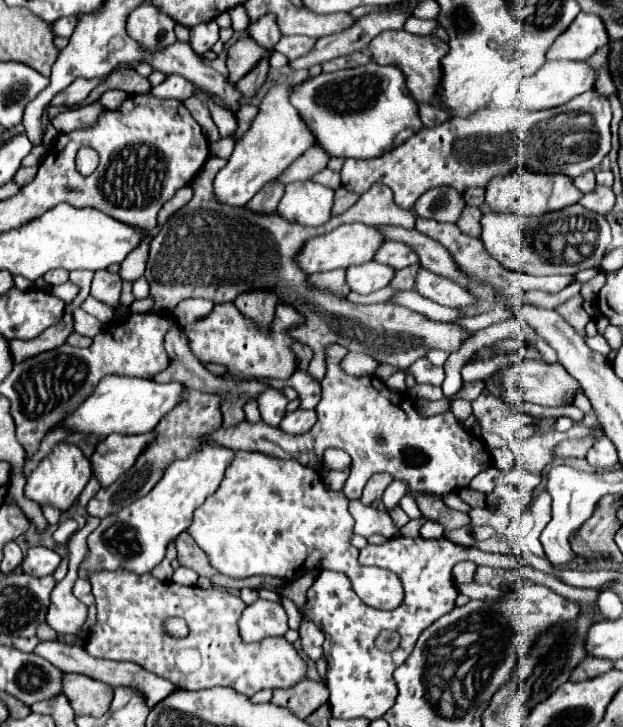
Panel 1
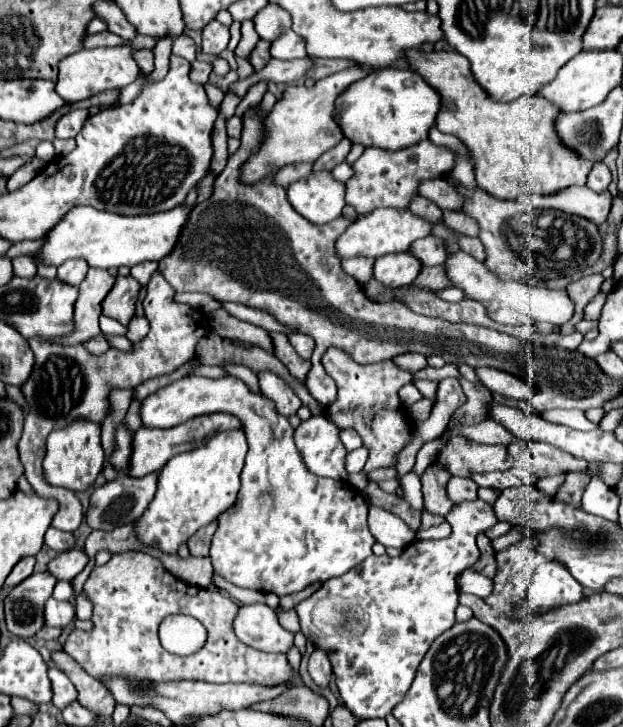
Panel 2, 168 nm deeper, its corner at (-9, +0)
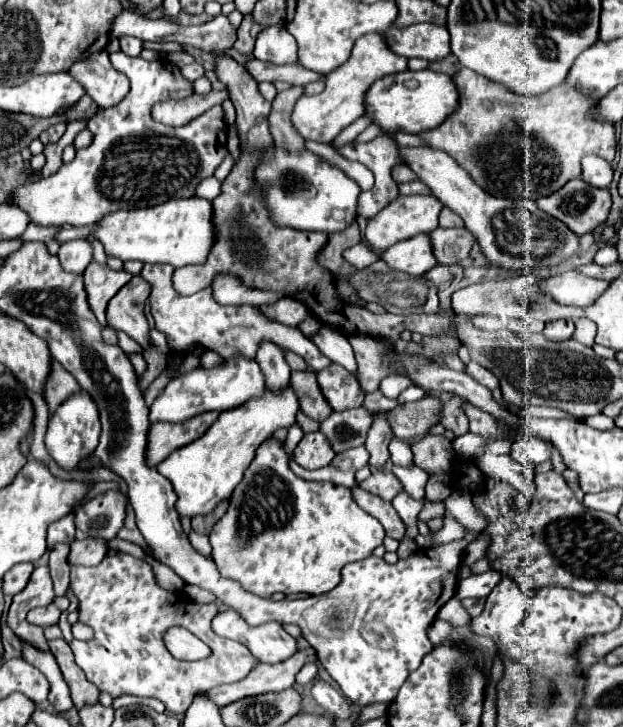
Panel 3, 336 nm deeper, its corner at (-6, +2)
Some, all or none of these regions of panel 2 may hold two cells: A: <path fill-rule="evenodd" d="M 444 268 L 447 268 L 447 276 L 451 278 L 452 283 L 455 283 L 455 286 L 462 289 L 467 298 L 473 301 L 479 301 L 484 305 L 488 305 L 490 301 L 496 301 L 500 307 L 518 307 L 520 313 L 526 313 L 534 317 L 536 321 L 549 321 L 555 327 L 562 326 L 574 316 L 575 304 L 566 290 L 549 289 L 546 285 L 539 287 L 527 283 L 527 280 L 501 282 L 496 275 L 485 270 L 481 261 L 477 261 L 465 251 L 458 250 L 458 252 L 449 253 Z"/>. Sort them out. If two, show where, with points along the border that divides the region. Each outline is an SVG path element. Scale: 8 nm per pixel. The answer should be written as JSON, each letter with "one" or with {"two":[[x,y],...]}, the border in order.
{"A":"one"}

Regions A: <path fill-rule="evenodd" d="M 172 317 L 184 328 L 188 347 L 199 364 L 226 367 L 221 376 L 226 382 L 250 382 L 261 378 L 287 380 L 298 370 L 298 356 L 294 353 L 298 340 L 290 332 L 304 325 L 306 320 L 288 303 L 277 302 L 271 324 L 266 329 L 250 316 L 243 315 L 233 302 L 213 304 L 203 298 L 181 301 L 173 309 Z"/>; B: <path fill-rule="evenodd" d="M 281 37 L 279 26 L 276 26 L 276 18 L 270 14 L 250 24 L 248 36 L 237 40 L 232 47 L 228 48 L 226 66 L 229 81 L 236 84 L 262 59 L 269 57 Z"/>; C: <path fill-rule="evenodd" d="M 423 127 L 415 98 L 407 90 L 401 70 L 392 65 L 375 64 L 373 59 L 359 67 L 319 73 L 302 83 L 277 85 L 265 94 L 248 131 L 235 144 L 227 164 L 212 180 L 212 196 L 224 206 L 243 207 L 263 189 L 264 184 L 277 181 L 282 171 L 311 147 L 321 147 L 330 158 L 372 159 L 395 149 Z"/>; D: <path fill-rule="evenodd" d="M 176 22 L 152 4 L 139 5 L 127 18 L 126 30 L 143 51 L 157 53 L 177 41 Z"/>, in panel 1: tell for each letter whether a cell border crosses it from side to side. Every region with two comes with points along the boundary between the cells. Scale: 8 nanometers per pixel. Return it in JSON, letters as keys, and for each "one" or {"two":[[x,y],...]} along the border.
{"A":{"two":[[214,304],[206,315],[183,327]]},"B":{"two":[[248,36],[250,35],[261,46],[271,52]]},"C":{"two":[[293,85],[290,88],[288,101],[312,134],[314,145]]},"D":"one"}

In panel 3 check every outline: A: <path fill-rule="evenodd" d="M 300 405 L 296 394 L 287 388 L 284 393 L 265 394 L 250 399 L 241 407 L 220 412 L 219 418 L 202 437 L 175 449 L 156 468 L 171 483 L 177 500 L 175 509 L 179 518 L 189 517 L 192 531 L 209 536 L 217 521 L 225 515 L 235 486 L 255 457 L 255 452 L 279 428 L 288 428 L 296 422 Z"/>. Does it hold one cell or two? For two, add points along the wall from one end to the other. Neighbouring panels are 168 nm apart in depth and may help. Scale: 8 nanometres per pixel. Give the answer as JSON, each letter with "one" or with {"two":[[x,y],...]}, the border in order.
{"A":{"two":[[227,500],[222,500],[210,512],[193,516],[190,519]]}}

